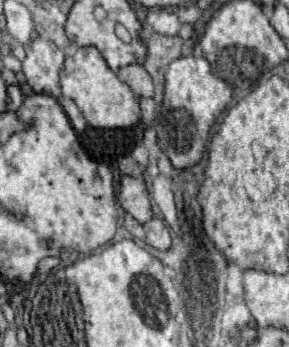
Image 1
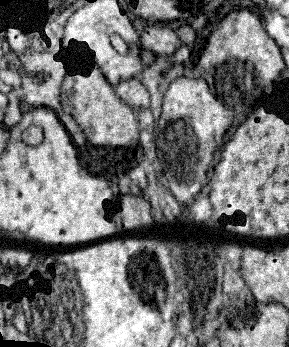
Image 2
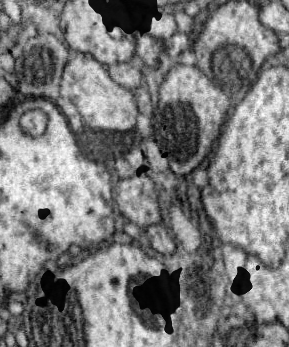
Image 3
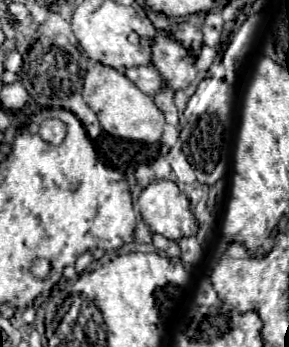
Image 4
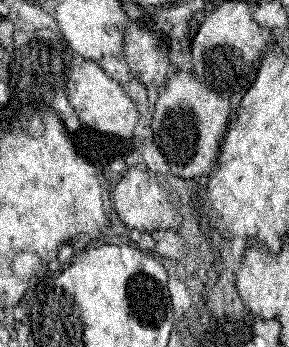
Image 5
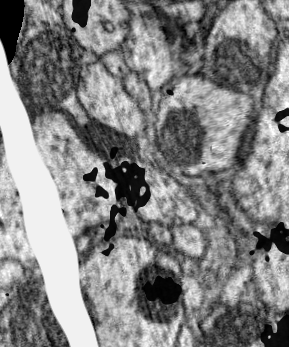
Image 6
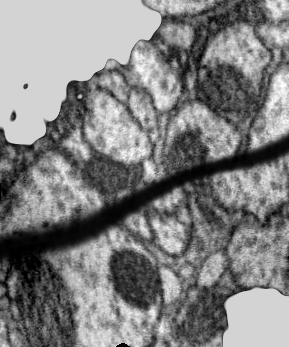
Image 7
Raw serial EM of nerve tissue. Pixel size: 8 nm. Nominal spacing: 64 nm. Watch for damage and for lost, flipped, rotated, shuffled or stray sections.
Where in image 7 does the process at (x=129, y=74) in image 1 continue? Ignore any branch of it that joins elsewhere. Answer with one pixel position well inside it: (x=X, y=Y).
(x=116, y=83)

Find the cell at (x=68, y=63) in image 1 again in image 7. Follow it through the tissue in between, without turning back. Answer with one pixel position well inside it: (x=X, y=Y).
(x=108, y=128)

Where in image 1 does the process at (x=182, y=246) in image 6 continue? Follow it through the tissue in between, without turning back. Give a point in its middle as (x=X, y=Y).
(x=158, y=235)

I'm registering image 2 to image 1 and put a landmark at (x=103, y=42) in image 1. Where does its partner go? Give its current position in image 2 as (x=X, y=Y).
(x=104, y=54)

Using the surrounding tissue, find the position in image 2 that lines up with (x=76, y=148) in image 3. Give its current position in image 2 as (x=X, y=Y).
(x=77, y=163)

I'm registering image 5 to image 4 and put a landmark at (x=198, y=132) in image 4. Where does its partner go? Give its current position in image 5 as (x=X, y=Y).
(x=170, y=123)

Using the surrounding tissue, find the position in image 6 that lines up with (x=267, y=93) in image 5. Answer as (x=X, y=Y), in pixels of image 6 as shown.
(x=288, y=83)

